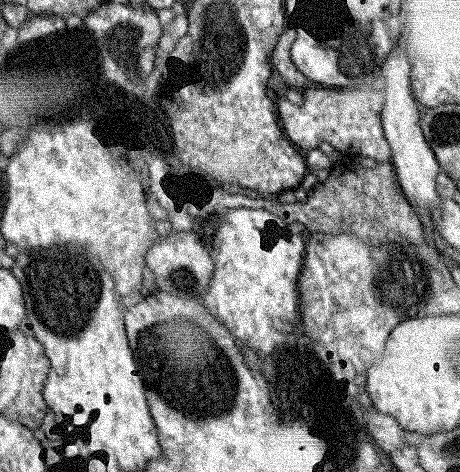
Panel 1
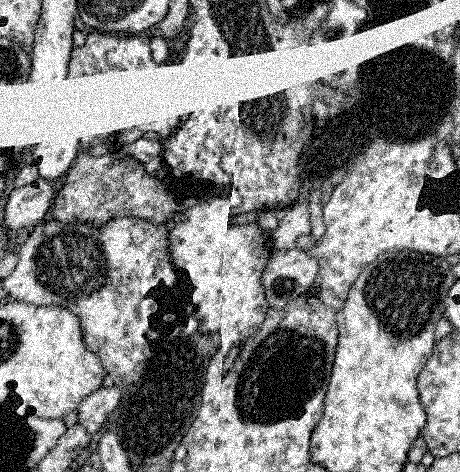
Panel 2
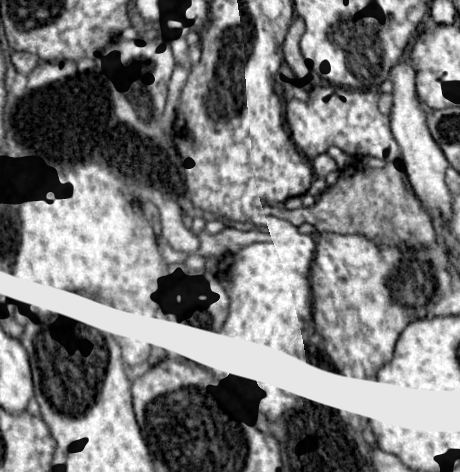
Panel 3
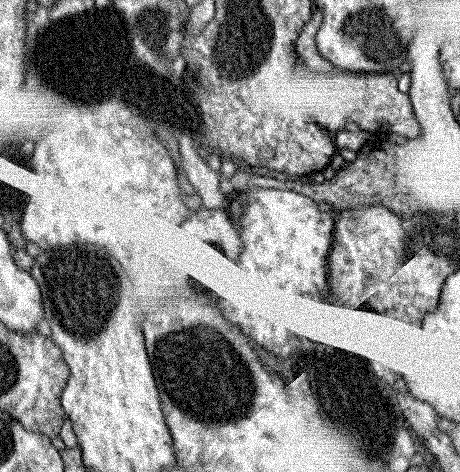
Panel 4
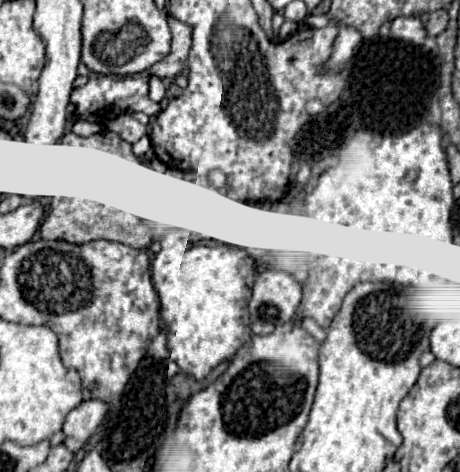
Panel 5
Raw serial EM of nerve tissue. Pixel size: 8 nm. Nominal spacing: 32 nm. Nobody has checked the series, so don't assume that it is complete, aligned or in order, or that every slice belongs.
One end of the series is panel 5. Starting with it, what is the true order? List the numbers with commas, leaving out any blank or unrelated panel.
5, 2, 4, 1, 3

